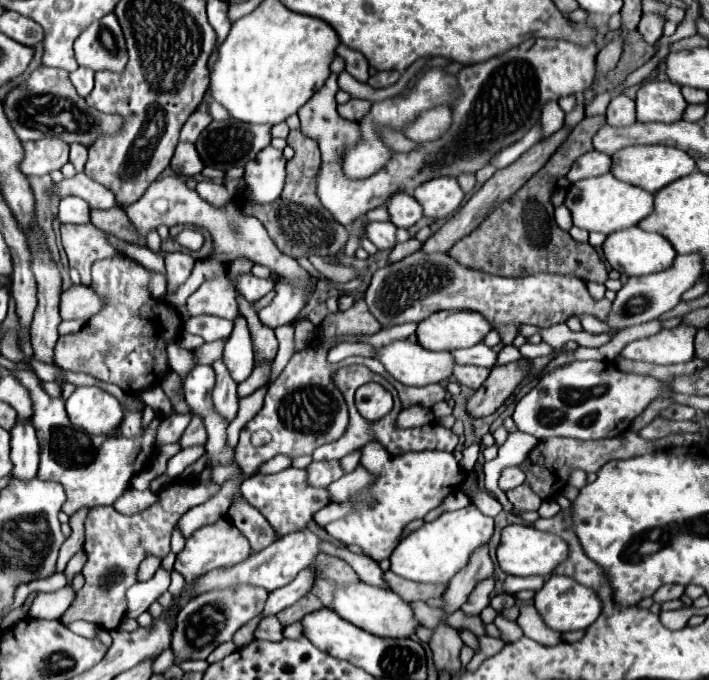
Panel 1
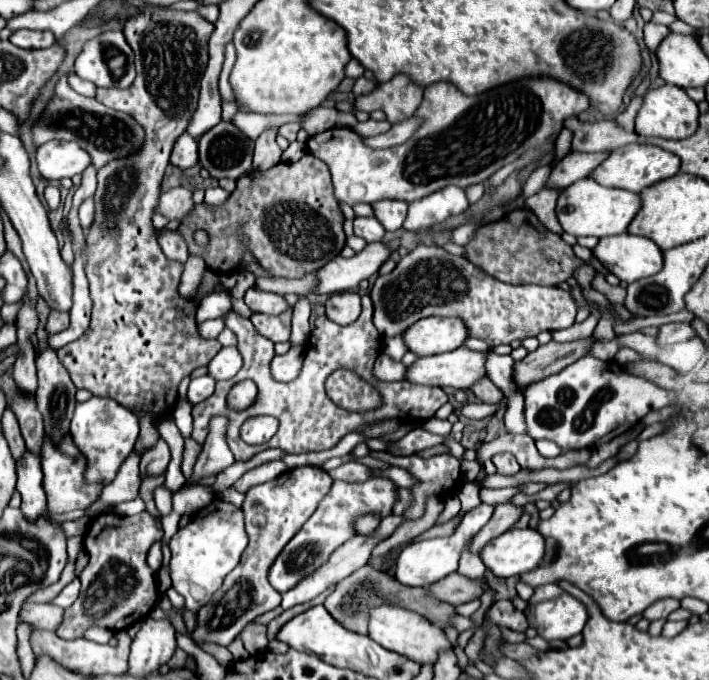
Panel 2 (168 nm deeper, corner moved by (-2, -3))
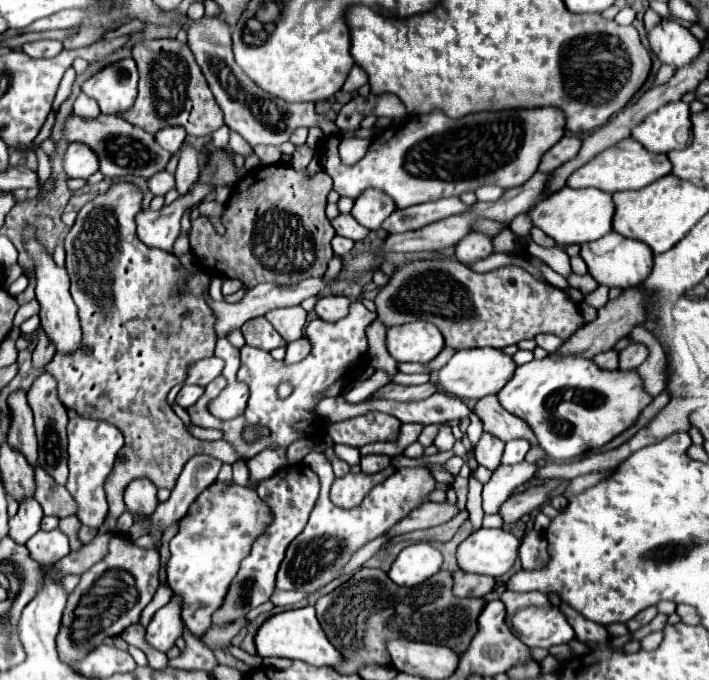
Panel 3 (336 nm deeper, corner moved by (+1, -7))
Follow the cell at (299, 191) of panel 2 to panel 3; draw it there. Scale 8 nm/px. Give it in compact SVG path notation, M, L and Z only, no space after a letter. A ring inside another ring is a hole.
M285 163L257 167L245 173L233 189L233 197L223 213L223 225L227 233L223 237L217 237L209 219L199 217L193 221L189 233L191 251L195 253L199 263L205 265L205 269L225 275L229 279L239 279L245 289L251 289L257 283L265 283L265 281L279 283L279 285L295 285L309 277L321 277L327 269L329 259L333 257L331 239L335 237L335 229L331 227L325 215L327 195L331 189L333 189L333 181L325 171L307 179L305 171L295 171L291 165Z

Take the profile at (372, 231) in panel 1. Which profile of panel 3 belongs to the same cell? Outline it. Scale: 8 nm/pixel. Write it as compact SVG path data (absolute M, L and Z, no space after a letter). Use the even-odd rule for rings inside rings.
M339 213L335 219L331 219L331 225L337 231L337 235L349 237L353 241L361 241L369 233L369 229L365 229L363 225L359 225L351 215L343 215L343 213Z

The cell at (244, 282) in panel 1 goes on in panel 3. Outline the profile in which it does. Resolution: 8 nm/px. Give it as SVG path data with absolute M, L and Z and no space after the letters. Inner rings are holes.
M301 305L295 307L281 307L273 309L265 315L265 319L275 327L275 331L283 337L285 343L291 343L295 339L303 337L303 325L305 325L305 311Z

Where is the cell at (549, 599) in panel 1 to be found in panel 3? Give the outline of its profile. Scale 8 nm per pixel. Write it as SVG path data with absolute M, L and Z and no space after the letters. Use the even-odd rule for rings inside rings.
M505 591L501 595L501 601L507 607L507 625L511 625L511 629L515 631L515 637L521 639L527 647L543 647L549 649L553 645L561 645L561 643L569 643L571 639L575 639L575 633L571 629L571 625L567 623L565 615L553 607L547 599L547 595L533 591L533 593L515 593L515 591Z

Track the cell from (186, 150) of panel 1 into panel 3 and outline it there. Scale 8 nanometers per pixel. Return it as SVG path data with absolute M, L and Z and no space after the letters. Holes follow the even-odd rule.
M165 127L163 131L157 131L155 133L155 139L159 141L159 145L163 149L167 149L169 153L177 153L181 143L185 141L187 133L183 131L183 127Z

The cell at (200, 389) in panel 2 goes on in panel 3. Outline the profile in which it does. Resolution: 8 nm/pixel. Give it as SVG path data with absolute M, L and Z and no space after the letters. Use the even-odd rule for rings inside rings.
M183 385L181 391L175 397L175 403L181 405L183 409L189 409L201 395L203 395L203 387L199 387L199 385Z

